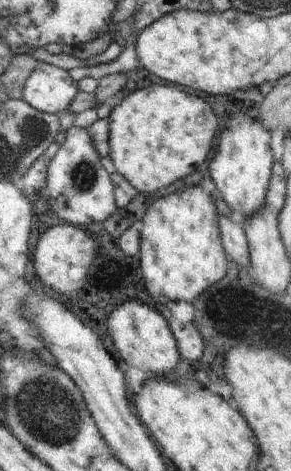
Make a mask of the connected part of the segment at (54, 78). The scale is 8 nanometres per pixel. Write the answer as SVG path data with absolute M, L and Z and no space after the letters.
M39 62L25 81L23 101L37 111L57 115L69 108L78 91L67 70Z

